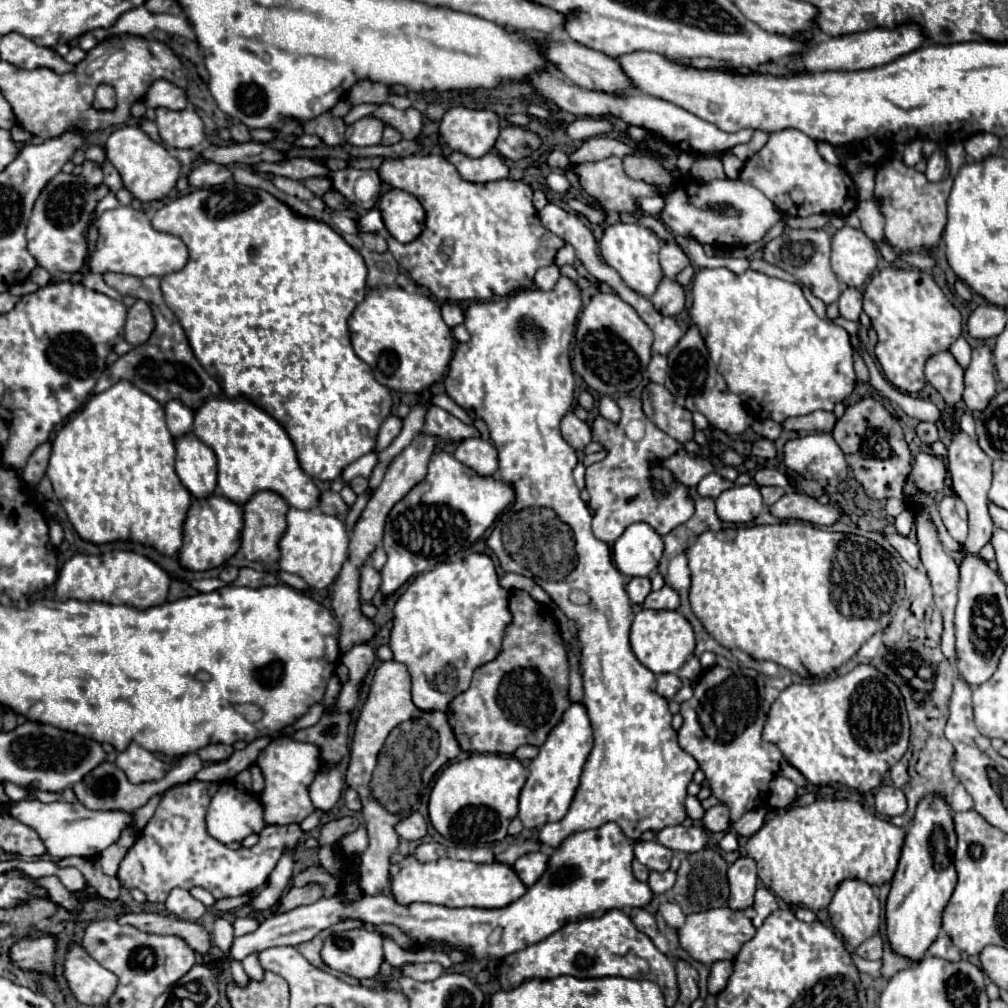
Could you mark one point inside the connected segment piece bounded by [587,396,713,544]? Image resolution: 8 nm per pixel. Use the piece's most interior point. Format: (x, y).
(616, 485)

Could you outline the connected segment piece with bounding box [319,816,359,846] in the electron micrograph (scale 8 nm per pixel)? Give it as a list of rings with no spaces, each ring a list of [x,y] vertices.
[[[345,816],[345,818],[339,818],[339,820],[333,820],[333,822],[327,822],[323,828],[321,828],[321,838],[319,838],[319,844],[335,844],[339,842],[343,836],[351,834],[353,830],[357,830],[359,822],[357,818],[353,816]]]

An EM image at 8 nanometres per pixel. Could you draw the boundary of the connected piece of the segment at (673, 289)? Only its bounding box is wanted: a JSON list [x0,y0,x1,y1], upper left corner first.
[651,276,685,316]

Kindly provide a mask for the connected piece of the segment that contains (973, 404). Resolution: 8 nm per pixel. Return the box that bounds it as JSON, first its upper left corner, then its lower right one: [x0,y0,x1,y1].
[963,344,997,412]

